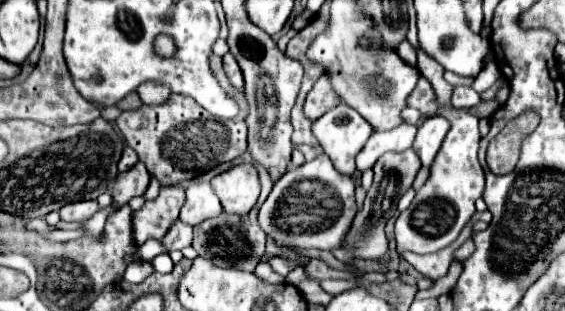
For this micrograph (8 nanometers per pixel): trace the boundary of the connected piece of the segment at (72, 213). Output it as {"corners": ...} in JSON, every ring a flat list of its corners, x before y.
{"corners":[[80,201,80,203,70,203,60,209,60,219,62,221,84,221,92,217,98,211,98,201]]}

